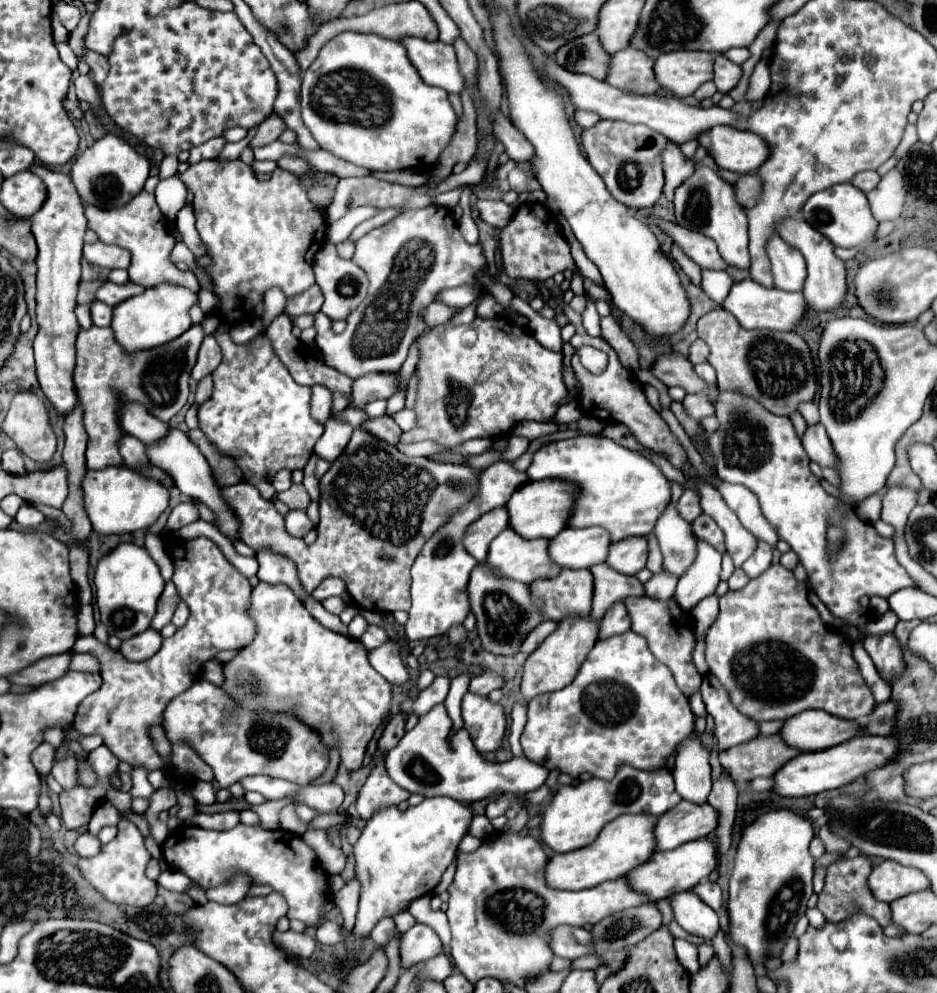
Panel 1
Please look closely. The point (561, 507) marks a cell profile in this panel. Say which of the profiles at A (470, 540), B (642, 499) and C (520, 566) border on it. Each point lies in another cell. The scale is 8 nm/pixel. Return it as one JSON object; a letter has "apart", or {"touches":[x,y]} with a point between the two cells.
{"A":{"touches":[508,515]},"B":{"touches":[567,482]},"C":{"touches":[526,538]}}

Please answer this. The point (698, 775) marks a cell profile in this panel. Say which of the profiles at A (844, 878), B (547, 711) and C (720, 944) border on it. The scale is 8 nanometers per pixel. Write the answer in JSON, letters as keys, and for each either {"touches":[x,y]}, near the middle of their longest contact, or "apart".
{"A":"apart","B":{"touches":[681,740]},"C":"apart"}

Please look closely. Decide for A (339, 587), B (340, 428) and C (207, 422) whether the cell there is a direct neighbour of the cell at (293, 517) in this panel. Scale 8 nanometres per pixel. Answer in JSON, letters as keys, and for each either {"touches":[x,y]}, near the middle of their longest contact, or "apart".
{"A":"apart","B":"apart","C":"apart"}

